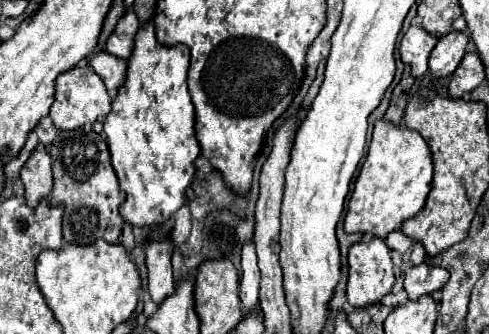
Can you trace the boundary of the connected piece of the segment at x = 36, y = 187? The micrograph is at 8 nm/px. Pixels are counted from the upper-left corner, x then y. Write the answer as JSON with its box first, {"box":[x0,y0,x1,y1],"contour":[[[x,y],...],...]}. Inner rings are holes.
{"box":[20,143,52,207],"contour":[[[40,143],[30,155],[26,165],[20,169],[20,177],[26,187],[26,201],[30,207],[36,207],[40,199],[48,197],[52,191],[52,159],[46,153],[46,147]]]}

